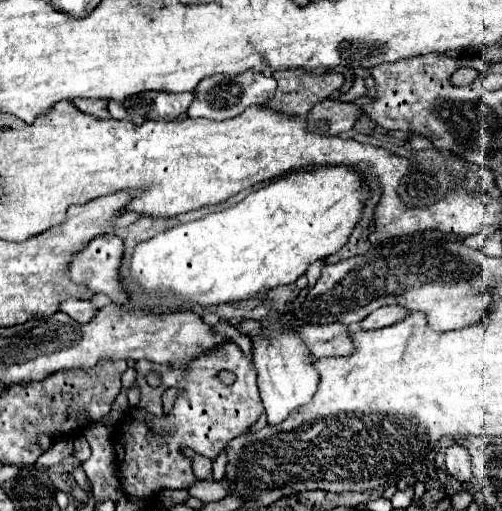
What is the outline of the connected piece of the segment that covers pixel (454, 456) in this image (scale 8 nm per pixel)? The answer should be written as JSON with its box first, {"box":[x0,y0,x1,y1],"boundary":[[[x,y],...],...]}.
{"box":[446,444,472,482],"boundary":[[[452,444],[446,450],[446,468],[448,472],[462,480],[462,482],[470,482],[472,480],[472,470],[470,470],[470,452],[460,446],[460,444]]]}

